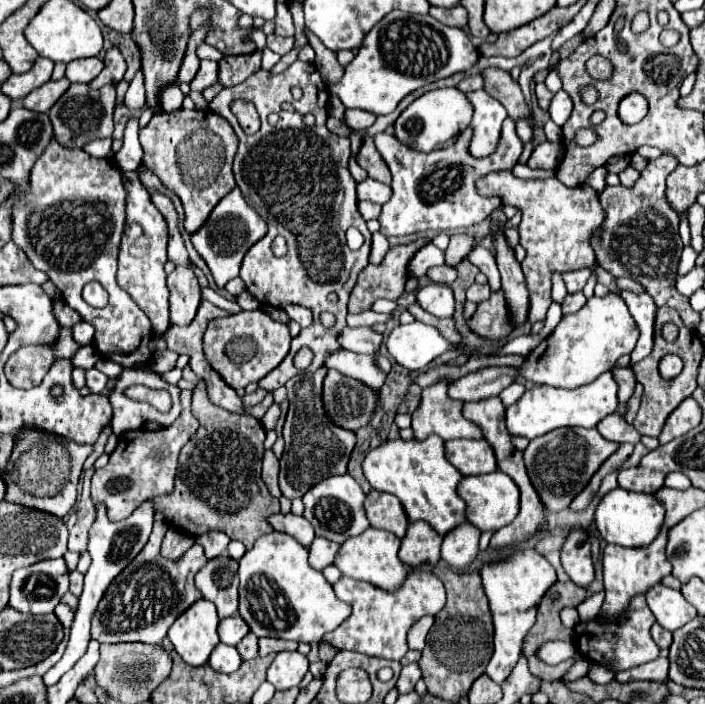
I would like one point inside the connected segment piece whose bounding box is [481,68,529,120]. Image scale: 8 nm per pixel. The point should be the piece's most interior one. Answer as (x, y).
(498, 83)

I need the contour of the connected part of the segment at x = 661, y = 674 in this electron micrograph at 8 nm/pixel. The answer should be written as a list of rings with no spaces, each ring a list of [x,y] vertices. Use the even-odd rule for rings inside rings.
[[[655,658],[649,664],[635,666],[631,670],[623,670],[615,674],[617,682],[631,682],[631,680],[667,680],[667,670],[669,670],[669,660],[667,658]]]

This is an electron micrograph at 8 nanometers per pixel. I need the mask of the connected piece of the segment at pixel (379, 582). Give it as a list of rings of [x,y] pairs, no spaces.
[[[367,528],[359,536],[353,536],[339,546],[337,558],[333,564],[341,570],[343,576],[369,582],[369,584],[379,586],[383,590],[393,590],[397,586],[401,586],[401,580],[405,580],[405,576],[407,576],[405,566],[397,556],[399,546],[401,546],[401,540],[395,534],[385,532],[385,530],[377,530],[377,528]]]

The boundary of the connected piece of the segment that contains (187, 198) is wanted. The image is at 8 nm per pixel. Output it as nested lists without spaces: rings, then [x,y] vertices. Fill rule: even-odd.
[[[209,110],[161,112],[139,130],[143,164],[159,176],[163,186],[179,196],[185,210],[185,230],[195,232],[211,214],[215,204],[235,188],[231,164],[237,152],[237,136],[225,118]]]

